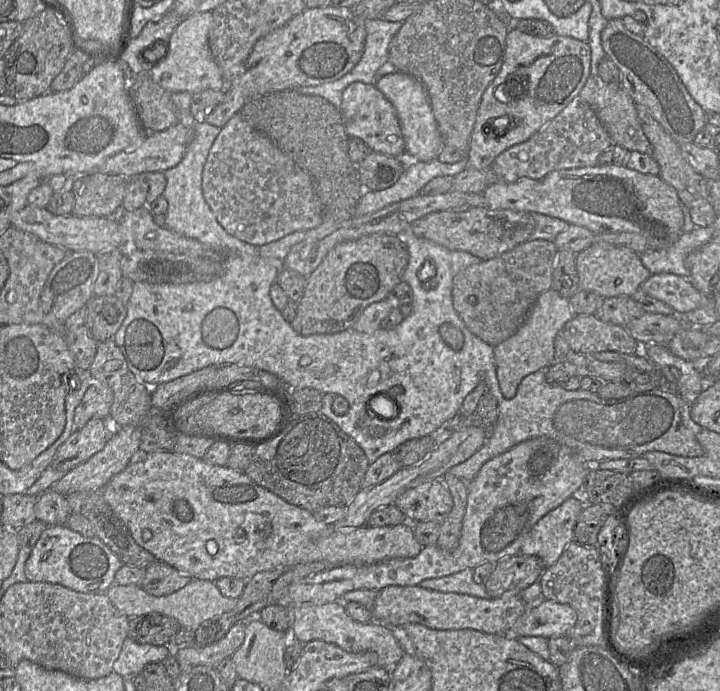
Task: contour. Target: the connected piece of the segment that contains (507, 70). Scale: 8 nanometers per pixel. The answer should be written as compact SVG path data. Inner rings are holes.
M510 28L500 72L486 88L478 108L466 151L467 167L478 170L492 167L501 153L530 139L579 95L590 75L591 49L587 42L565 36L536 37ZM515 78L526 83L522 96L517 91L514 95L510 92L510 81ZM500 117L509 117L511 125L493 121Z

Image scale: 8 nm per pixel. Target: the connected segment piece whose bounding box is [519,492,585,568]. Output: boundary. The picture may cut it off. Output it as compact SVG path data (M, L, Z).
M579 492L545 514L526 536L519 554L540 558L545 568L560 558L565 547L574 541L574 528L585 506Z

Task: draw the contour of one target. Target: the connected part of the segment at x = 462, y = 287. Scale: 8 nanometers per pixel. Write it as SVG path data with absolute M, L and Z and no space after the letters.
M533 240L491 260L482 260L460 271L453 279L453 307L468 330L495 347L514 335L524 323L539 295L552 288L552 277L558 249L554 241Z

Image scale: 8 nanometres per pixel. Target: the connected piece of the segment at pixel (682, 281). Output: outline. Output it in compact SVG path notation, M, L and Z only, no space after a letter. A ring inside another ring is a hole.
M674 274L651 275L642 284L639 293L663 301L678 316L703 306L703 296L689 279Z

